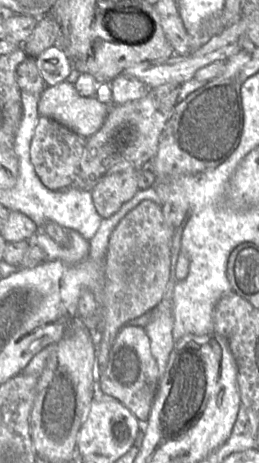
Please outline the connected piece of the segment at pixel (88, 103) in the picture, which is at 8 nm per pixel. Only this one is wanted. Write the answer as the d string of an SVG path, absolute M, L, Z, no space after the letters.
M67 81L46 86L38 101L40 116L53 119L85 139L102 127L109 108L95 96L80 96L74 84Z

